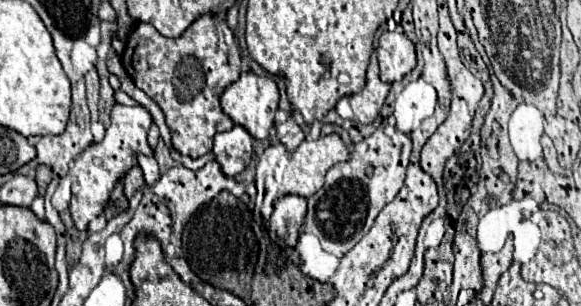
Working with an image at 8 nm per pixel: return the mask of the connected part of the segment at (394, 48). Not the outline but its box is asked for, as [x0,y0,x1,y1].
[376,31,416,83]

